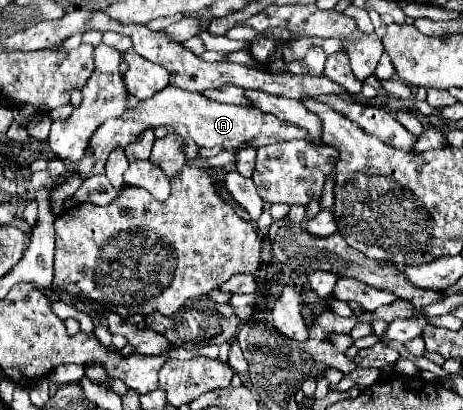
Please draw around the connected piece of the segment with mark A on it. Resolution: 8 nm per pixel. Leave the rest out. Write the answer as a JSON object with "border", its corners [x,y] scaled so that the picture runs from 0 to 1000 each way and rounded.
{"border":[[[361,210],[361,215],[343,220],[317,249],[300,249],[292,263],[274,268],[266,283],[235,288],[231,298],[222,298],[205,317],[205,327],[197,332],[192,361],[184,366],[175,390],[166,390],[166,395],[136,390],[136,400],[140,400],[140,439],[149,434],[149,424],[162,424],[162,429],[171,429],[179,439],[192,434],[192,429],[205,429],[205,424],[222,424],[227,420],[227,395],[231,395],[235,376],[248,361],[270,366],[313,317],[335,317],[335,312],[348,312],[348,307],[352,312],[374,312],[382,302],[404,312],[408,337],[425,356],[443,356],[443,361],[477,356],[477,366],[495,366],[495,371],[516,366],[516,356],[525,356],[529,346],[538,346],[542,361],[559,366],[568,356],[585,356],[585,351],[598,351],[598,346],[663,337],[663,317],[654,317],[650,307],[637,307],[629,298],[603,293],[590,278],[568,278],[564,268],[551,268],[546,259],[473,254],[473,249],[447,244],[430,224],[400,224],[400,220],[387,220],[378,210]]]}

